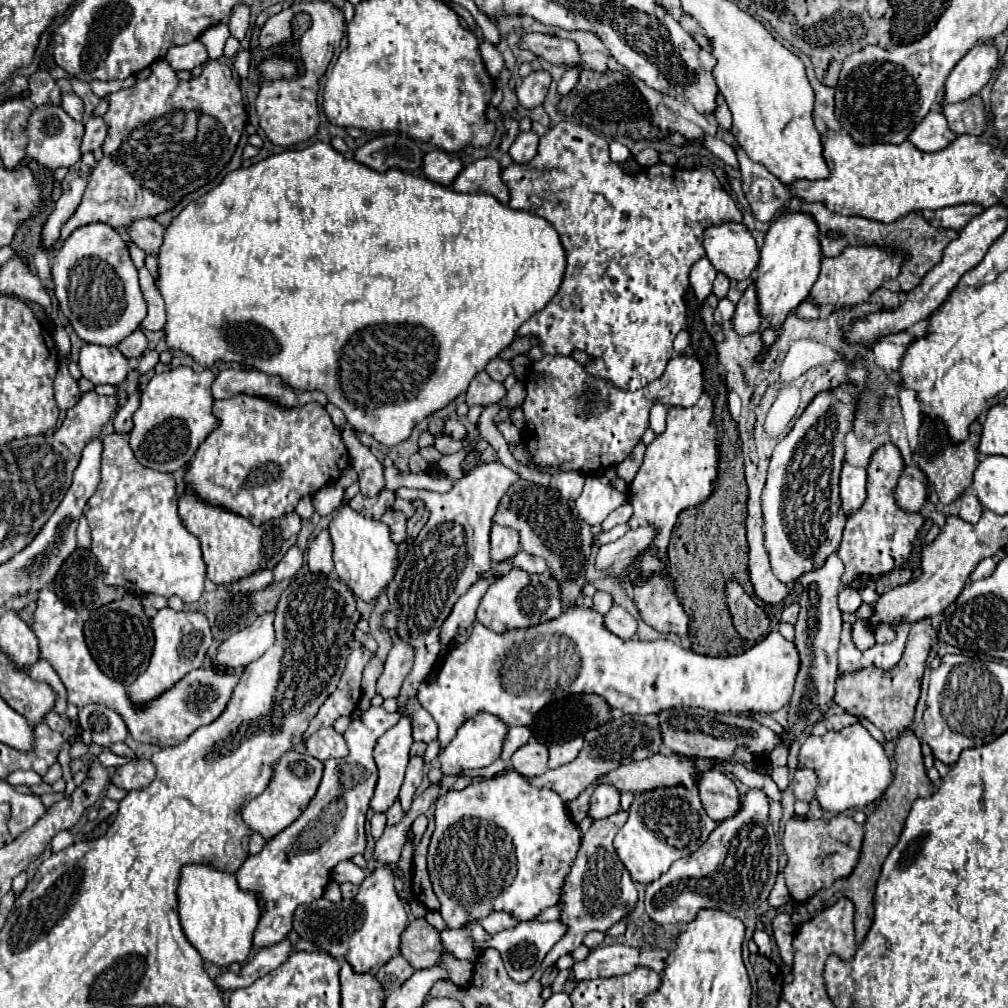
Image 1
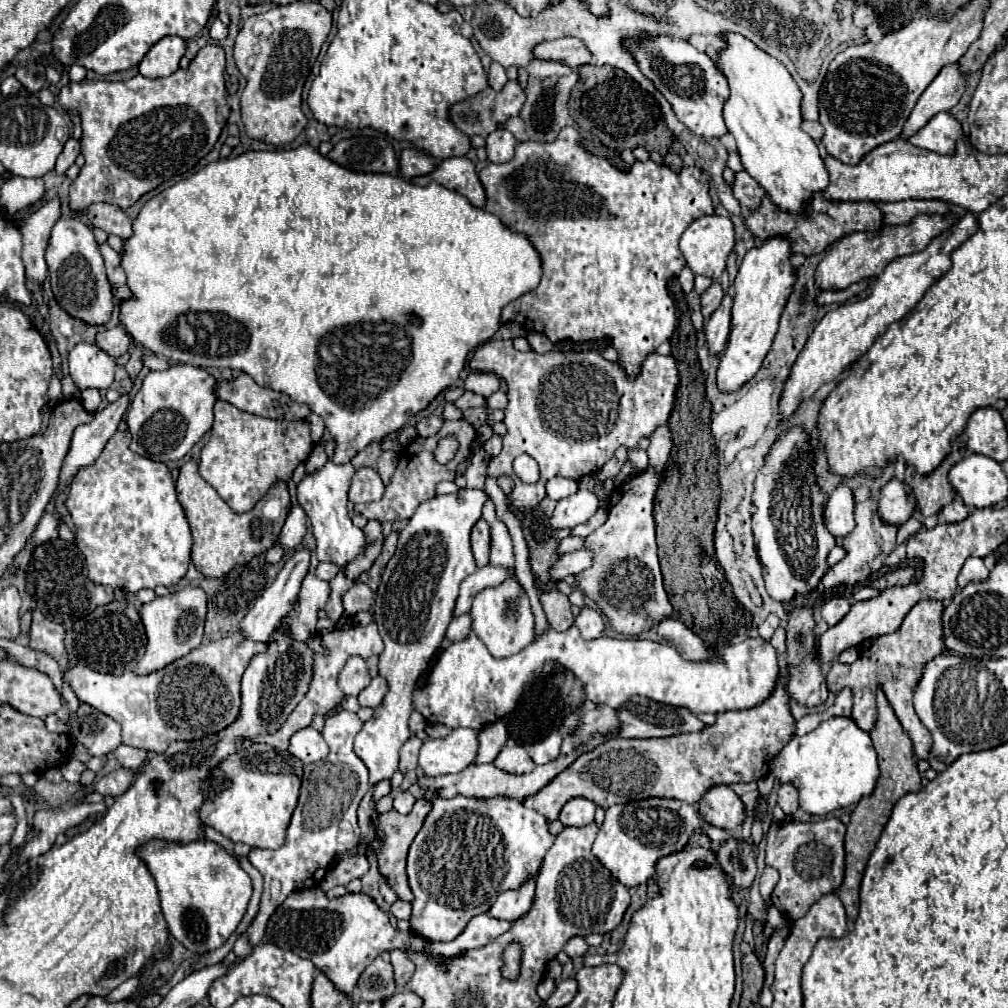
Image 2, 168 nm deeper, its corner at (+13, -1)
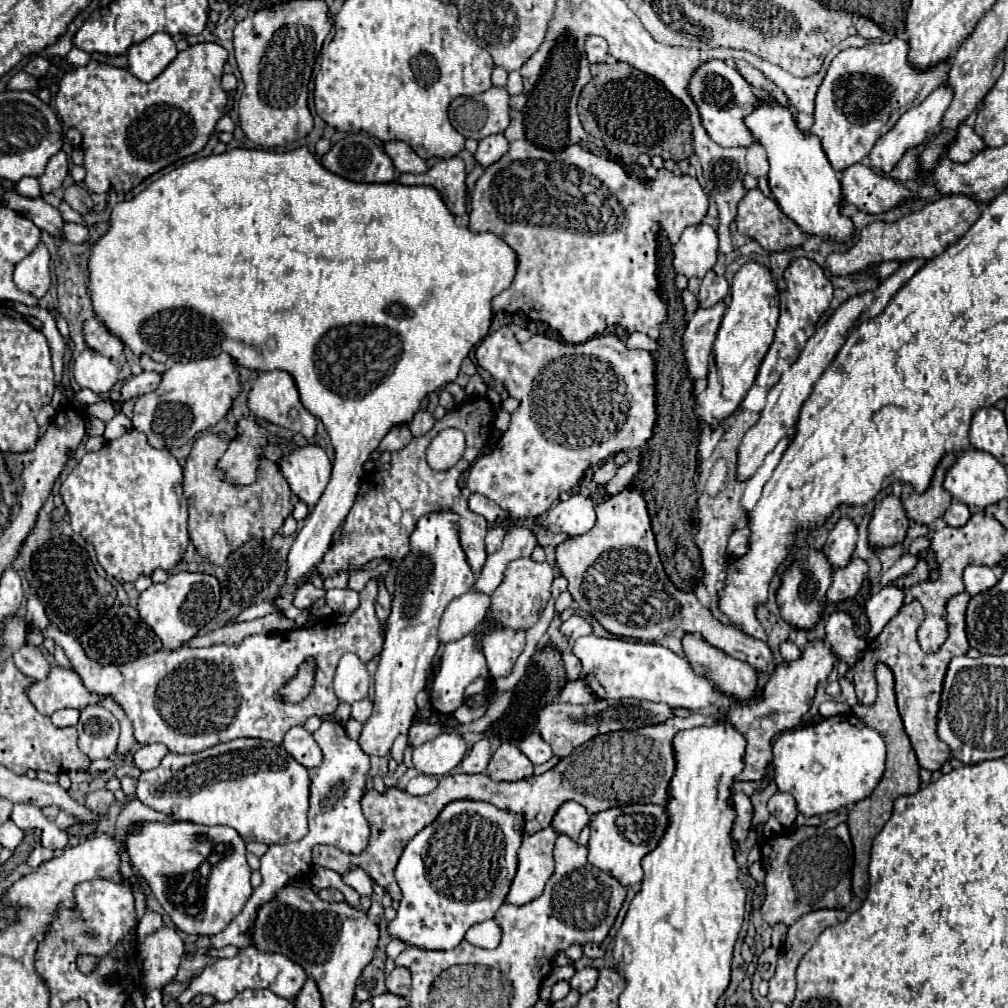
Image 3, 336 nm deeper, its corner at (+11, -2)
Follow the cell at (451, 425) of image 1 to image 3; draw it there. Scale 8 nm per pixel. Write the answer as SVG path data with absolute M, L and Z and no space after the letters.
M417 410L407 426L413 436L423 436L425 432L429 432L429 428L433 428L433 424L435 424L435 418L427 410Z

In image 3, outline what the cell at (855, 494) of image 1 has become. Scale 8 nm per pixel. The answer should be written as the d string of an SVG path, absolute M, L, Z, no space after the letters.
M841 518L827 536L823 552L833 568L843 568L849 564L855 544L857 544L857 526L849 518Z

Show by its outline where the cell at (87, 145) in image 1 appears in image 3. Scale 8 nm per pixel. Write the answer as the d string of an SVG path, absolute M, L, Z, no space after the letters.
M57 152L57 154L49 160L43 176L39 178L41 194L43 194L43 196L49 194L49 192L55 192L55 190L63 184L63 178L67 176L67 164L69 164L69 160L67 160L67 154L65 154L65 152Z

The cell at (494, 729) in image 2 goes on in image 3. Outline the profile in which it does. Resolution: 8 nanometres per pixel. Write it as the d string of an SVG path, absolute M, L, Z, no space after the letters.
M483 738L479 740L473 750L461 760L461 770L465 774L479 774L479 772L485 772L487 764L489 764L489 758L491 758L491 746L489 746L489 740Z

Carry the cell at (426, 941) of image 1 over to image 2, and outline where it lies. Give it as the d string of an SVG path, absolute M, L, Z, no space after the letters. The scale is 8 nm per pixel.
M391 951L391 965L395 969L395 983L397 989L405 989L413 971L415 971L415 963L407 957L405 951Z

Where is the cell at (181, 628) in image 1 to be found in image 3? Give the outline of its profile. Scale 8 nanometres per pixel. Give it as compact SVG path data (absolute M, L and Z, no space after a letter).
M177 572L161 584L151 584L139 594L137 610L139 616L153 628L163 640L163 646L173 650L181 648L183 642L191 640L217 612L221 598L219 580L205 572Z

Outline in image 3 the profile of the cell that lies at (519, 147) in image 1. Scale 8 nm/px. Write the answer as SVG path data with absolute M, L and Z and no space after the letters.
M493 134L493 136L487 136L479 142L477 152L473 156L475 156L475 162L479 162L483 168L487 168L493 162L497 162L507 150L509 150L509 142L505 140L505 136Z

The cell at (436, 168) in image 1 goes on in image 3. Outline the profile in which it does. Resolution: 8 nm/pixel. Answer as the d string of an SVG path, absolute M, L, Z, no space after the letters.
M393 140L383 144L383 150L387 152L387 156L393 160L397 172L413 172L413 174L423 174L427 170L425 160L421 160L413 148L409 148L405 142Z

